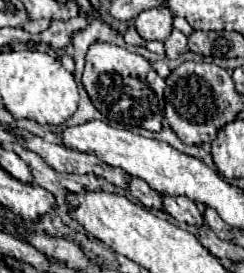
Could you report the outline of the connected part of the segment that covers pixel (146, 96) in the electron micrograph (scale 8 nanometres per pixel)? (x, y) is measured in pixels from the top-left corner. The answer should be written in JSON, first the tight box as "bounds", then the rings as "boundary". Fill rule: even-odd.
{"bounds":[82,42,164,132],"boundary":[[[96,42],[86,54],[86,68],[82,74],[82,84],[98,108],[110,122],[134,128],[146,128],[150,132],[162,130],[164,118],[164,80],[154,72],[148,60],[128,52],[126,48]]]}

